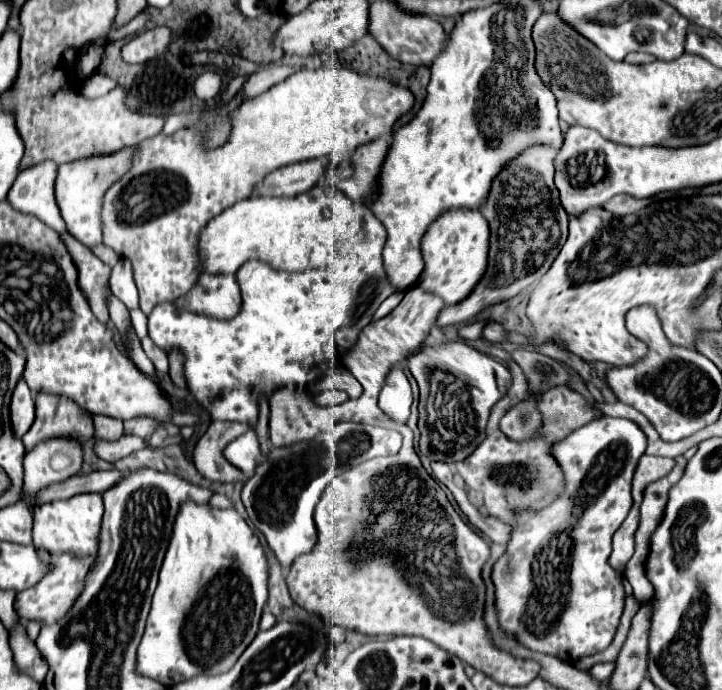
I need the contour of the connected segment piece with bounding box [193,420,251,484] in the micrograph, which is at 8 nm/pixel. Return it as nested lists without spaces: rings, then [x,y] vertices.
[[[213,420],[193,452],[193,462],[199,474],[211,482],[245,482],[245,476],[223,458],[223,448],[247,430],[251,430],[249,424]]]

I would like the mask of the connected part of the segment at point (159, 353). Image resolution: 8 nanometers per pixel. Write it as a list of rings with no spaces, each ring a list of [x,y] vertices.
[[[141,340],[141,346],[143,346],[147,358],[153,362],[155,370],[157,370],[159,374],[167,374],[167,372],[169,372],[169,364],[167,364],[167,354],[165,354],[165,350],[157,348],[151,340]]]

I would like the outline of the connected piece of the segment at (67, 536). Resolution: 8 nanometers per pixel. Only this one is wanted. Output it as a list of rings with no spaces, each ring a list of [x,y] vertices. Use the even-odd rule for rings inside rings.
[[[89,492],[71,496],[69,500],[53,500],[37,506],[33,518],[33,546],[41,552],[41,560],[45,560],[45,564],[53,564],[53,568],[49,568],[47,576],[43,576],[37,586],[15,596],[15,612],[23,620],[55,624],[69,608],[73,608],[73,600],[77,600],[77,592],[81,592],[81,584],[85,584],[85,576],[97,558],[97,536],[103,518],[102,495]]]

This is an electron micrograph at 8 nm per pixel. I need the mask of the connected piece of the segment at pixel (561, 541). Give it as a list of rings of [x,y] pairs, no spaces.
[[[607,416],[591,420],[551,446],[551,456],[563,470],[565,488],[549,506],[535,512],[517,512],[507,550],[491,570],[497,620],[501,628],[525,648],[573,664],[611,644],[619,624],[619,614],[623,612],[625,590],[619,582],[619,572],[609,566],[607,558],[611,554],[611,536],[625,520],[627,510],[631,510],[631,478],[646,447],[647,438],[635,422]]]

